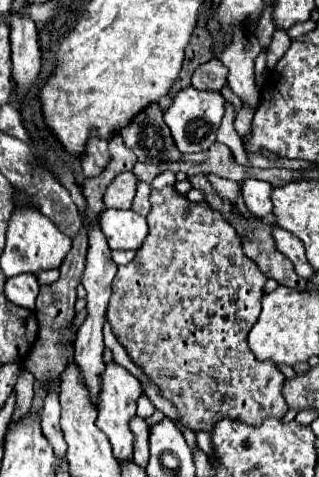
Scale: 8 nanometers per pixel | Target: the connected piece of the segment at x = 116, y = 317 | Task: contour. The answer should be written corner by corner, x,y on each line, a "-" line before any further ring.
173,185
151,189
151,211
147,215
149,237
137,249
131,263
121,265
113,279
107,321
117,341
143,375
157,385
159,395
179,411
179,425
189,431
211,433
215,423
231,419
247,425
259,425
263,419
283,419
287,403
283,399
285,375
271,361
255,361
247,347
247,333
261,313
263,287
267,275
243,253
243,243
227,225
223,215
207,201
193,203
177,193

